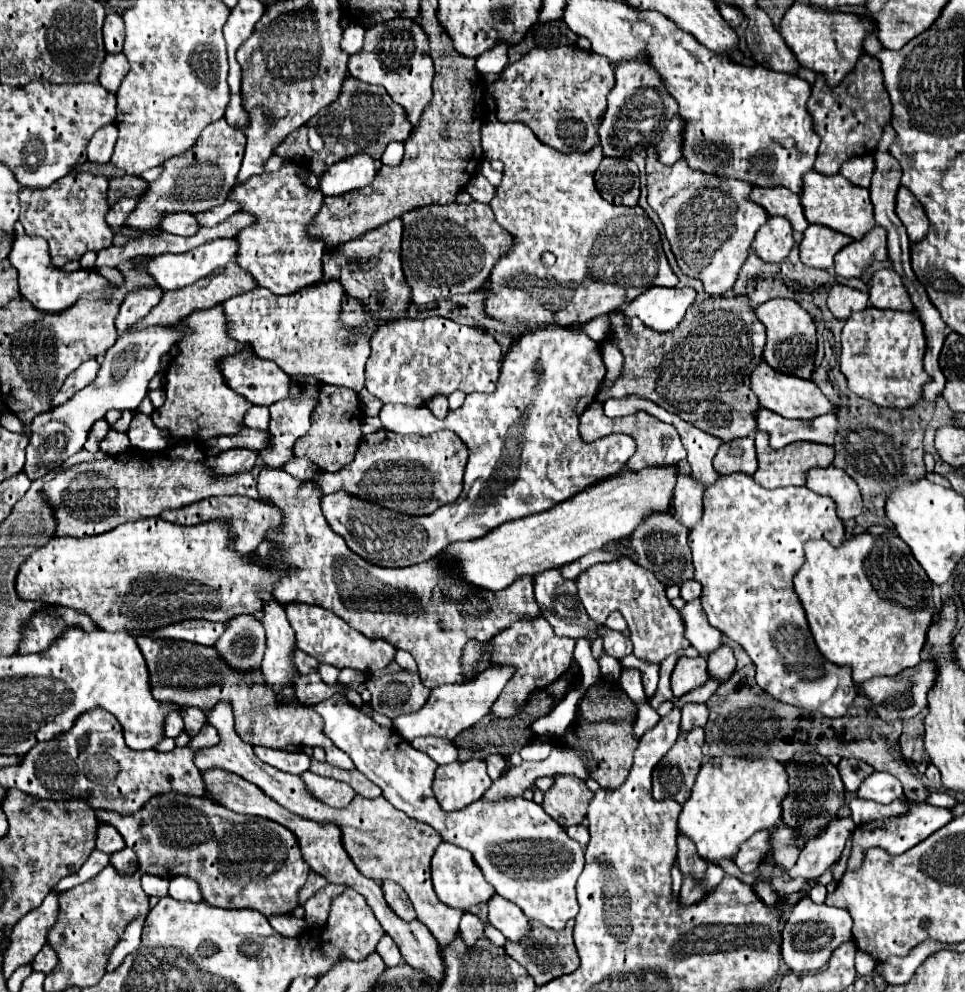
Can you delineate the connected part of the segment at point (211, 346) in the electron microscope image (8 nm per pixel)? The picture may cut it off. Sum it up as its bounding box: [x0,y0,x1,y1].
[154,304,252,444]

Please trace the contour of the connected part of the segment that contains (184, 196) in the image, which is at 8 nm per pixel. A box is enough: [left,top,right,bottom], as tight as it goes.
[126,118,246,230]

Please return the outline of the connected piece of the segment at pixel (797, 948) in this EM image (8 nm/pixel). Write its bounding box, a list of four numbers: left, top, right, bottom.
[782,898,852,974]

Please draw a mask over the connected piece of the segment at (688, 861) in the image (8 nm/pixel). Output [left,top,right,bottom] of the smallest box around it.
[676,836,708,882]

